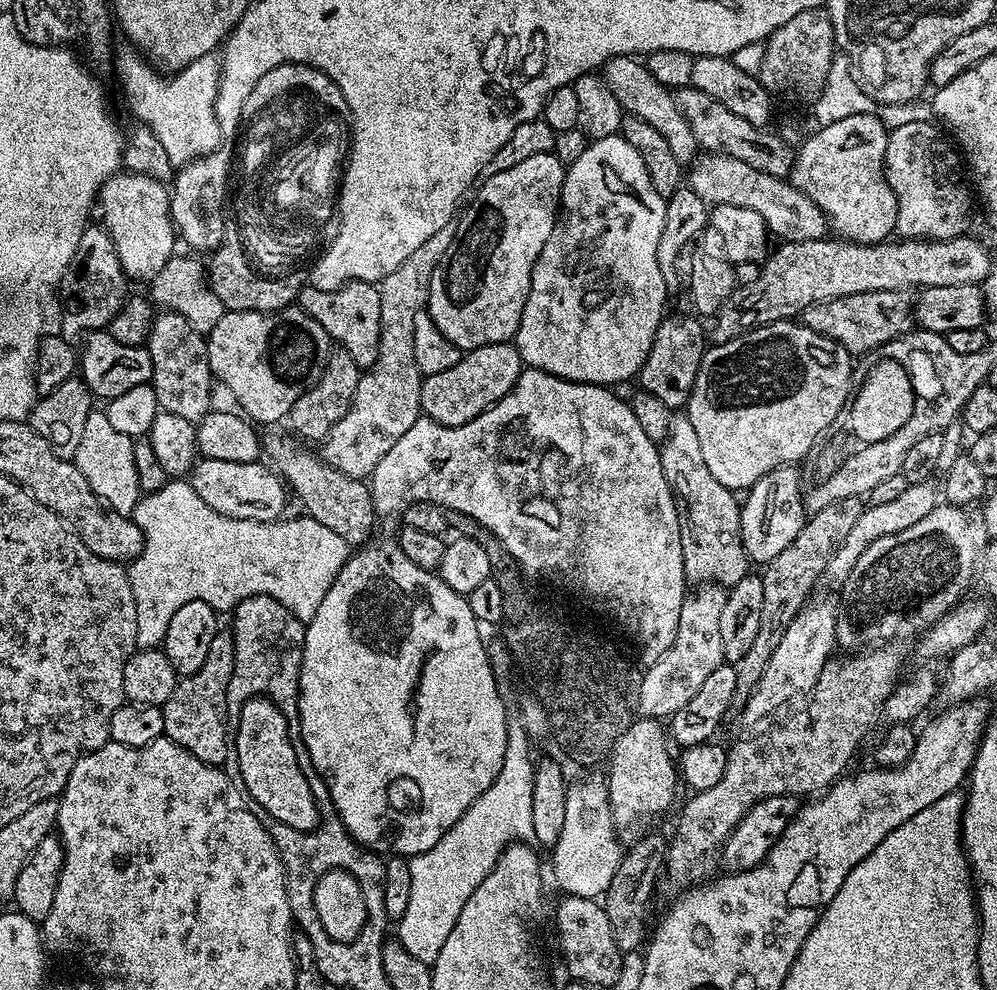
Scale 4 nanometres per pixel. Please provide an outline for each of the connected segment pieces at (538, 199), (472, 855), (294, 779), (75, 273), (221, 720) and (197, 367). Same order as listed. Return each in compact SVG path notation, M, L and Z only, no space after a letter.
M553 151L530 154L530 158L522 158L522 162L518 162L518 166L510 166L510 170L493 171L492 177L475 189L476 197L474 192L467 201L468 209L466 204L459 213L454 238L450 246L446 246L434 270L434 278L430 278L426 305L434 326L438 326L454 346L467 350L487 344L502 344L515 337L530 294L532 271L538 262L538 254L542 254L542 246L546 238L550 238L558 219L565 171L566 166Z
M519 715L508 716L508 729L506 730L506 758L502 758L502 770L498 770L498 778L486 786L478 798L446 830L436 845L428 852L423 852L421 856L413 856L408 860L410 870L410 902L406 902L406 914L395 925L398 935L398 943L403 946L414 958L418 958L423 964L429 966L438 958L438 950L442 950L442 942L450 938L450 930L454 930L454 922L458 922L458 914L462 914L462 906L466 906L466 898L482 886L482 882L494 870L498 858L508 848L509 844L517 842L528 842L532 840L534 825L532 825L532 815L530 805L534 799L534 774L536 764L532 760L532 750L528 746L530 734L526 730Z
M257 694L242 706L238 723L240 725L234 728L234 760L236 756L247 799L268 820L277 820L299 832L318 828L322 819L320 806L310 790L306 774L302 774L302 766L298 766L288 723L279 706L267 696Z
M89 226L82 238L78 238L78 250L74 250L74 258L70 258L60 280L62 311L58 321L59 335L69 342L80 342L94 332L107 329L114 314L118 314L130 295L128 284L129 277L120 269L110 234L102 226Z
M217 631L214 642L210 642L210 651L206 653L206 662L202 662L202 670L193 676L177 679L176 689L172 697L162 707L164 709L164 736L185 748L194 758L213 766L223 765L224 759L230 756L230 717L228 714L228 687L234 670L234 642L231 631Z
M164 310L153 319L152 333L148 336L146 347L152 363L150 383L154 394L158 394L158 402L163 411L178 414L178 418L193 422L200 421L208 412L213 411L214 377L210 370L205 333L194 330L194 326L190 326L182 314Z

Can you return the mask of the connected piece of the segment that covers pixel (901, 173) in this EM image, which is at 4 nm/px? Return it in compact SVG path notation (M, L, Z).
M923 120L922 122L906 122L906 126L898 126L889 131L884 159L884 177L890 182L890 190L894 190L894 198L898 202L895 230L897 237L925 236L933 240L952 240L969 231L968 211L971 210L972 204L968 201L968 188L964 185L963 178L956 173L956 167L962 164L962 160L957 149L953 145L953 149L948 145L947 138L939 130L941 131L932 120Z

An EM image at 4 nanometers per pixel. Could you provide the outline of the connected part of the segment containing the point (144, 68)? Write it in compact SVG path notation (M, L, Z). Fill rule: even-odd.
M127 50L120 56L124 75L124 96L137 116L162 142L166 158L174 166L183 166L200 156L208 156L221 147L222 133L216 117L216 95L220 85L220 62L215 55L203 56L181 72L165 74L157 70L141 53Z

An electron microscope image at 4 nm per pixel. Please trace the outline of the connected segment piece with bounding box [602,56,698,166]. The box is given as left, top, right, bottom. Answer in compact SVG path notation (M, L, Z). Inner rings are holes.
M612 56L605 62L602 75L606 86L610 86L610 94L618 98L625 113L654 126L654 130L658 130L658 134L666 138L674 158L678 158L680 165L691 165L697 159L698 145L690 122L686 122L682 110L678 110L675 95L666 86L662 86L662 82L654 78L654 74L650 74L647 63L641 62L635 56Z

